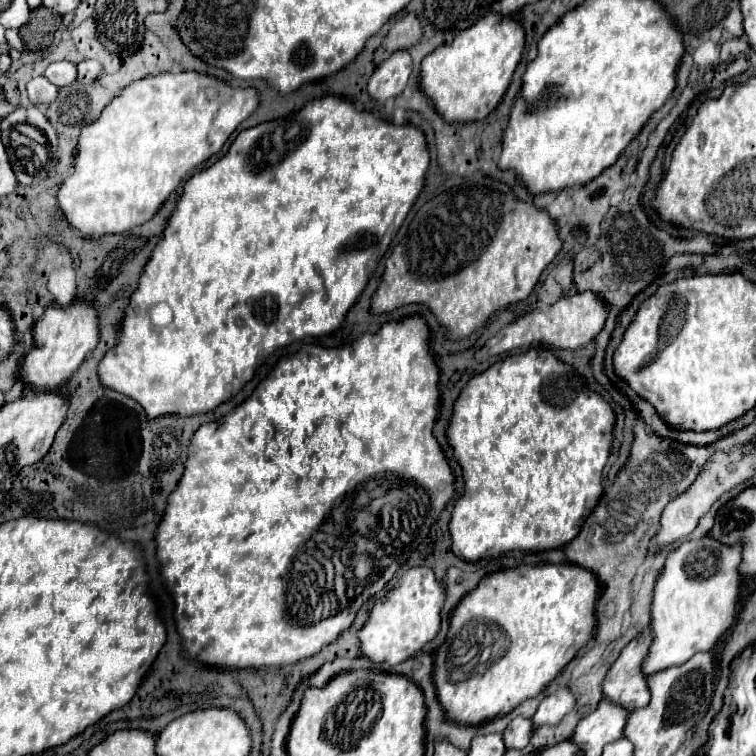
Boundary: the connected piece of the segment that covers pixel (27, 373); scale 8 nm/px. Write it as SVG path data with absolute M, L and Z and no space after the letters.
M90 303L50 305L44 315L34 323L34 345L20 361L20 379L30 387L58 389L98 345L98 315Z

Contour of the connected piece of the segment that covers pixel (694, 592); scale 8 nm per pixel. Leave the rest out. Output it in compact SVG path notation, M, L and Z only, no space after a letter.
M710 535L698 541L686 541L668 555L654 587L650 625L654 643L644 659L646 675L682 665L698 651L710 651L722 633L730 629L736 619L740 593L740 561L742 547L726 547L710 539Z

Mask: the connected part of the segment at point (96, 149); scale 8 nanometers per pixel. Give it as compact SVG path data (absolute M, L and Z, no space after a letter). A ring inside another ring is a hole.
M196 71L160 73L128 85L118 97L112 99L96 123L82 129L74 159L74 173L58 191L58 207L62 215L86 237L126 233L138 225L144 225L158 213L162 203L174 193L186 173L216 155L234 129L248 119L258 105L260 97L256 87L230 87L212 75Z

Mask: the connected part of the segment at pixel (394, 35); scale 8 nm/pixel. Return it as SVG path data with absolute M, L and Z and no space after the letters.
M408 13L392 25L392 31L386 35L384 43L374 53L376 65L382 63L386 57L390 57L394 51L410 49L418 41L422 41L422 25L414 13Z

